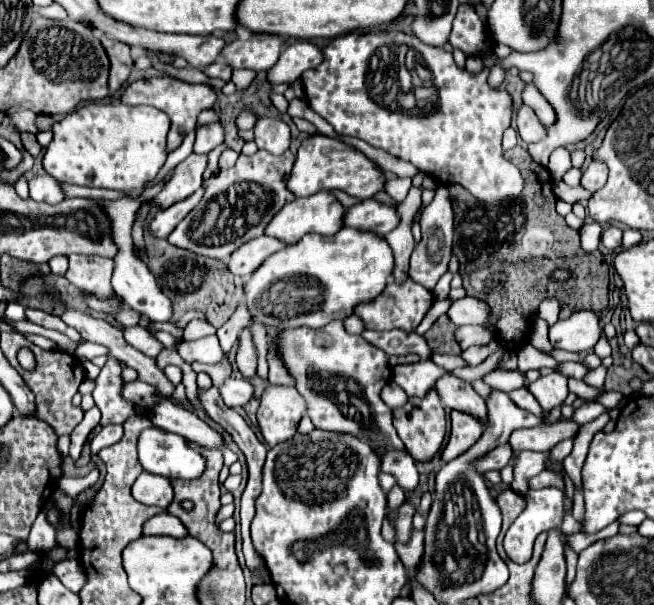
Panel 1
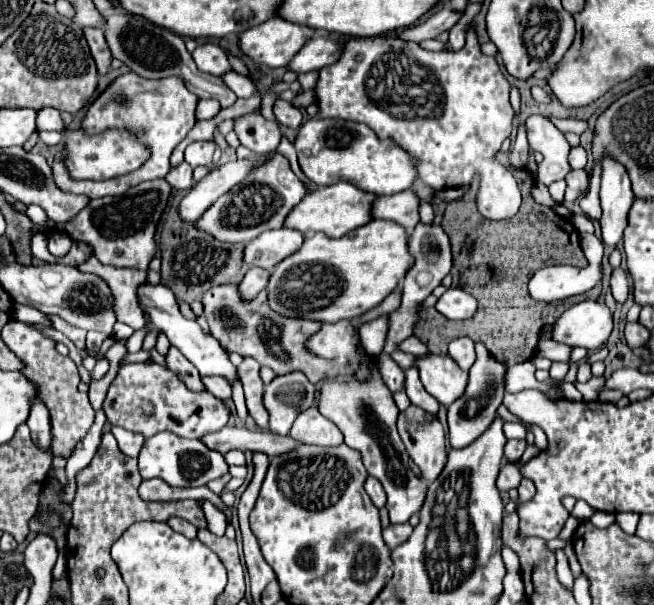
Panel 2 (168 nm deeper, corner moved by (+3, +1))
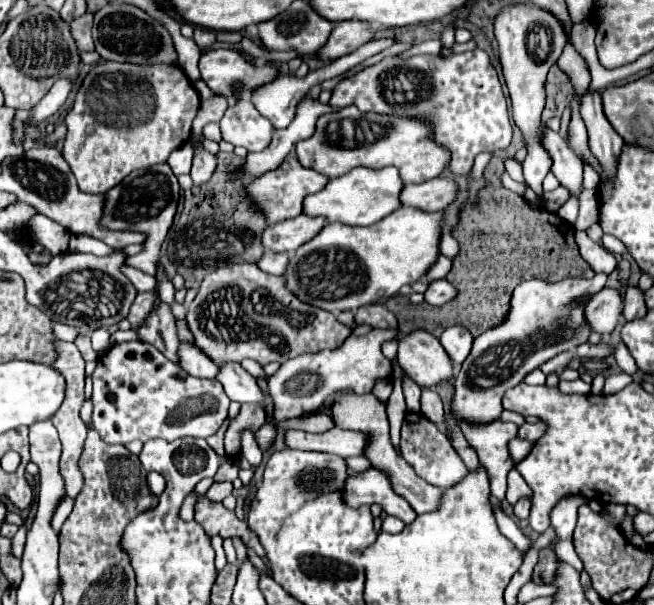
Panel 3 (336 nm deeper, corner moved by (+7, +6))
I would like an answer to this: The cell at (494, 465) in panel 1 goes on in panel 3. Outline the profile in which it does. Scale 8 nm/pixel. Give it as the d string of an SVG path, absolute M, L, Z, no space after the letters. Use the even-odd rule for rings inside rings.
M537 422L537 424L523 424L519 426L519 432L517 432L517 438L523 438L523 440L529 440L529 442L535 442L541 438L541 434L545 432L545 424Z

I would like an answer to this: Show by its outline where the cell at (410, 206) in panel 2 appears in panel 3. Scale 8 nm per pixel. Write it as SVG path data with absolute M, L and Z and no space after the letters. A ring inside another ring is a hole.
M433 178L421 184L407 184L399 194L401 206L413 206L423 212L439 212L453 202L455 184L447 178Z

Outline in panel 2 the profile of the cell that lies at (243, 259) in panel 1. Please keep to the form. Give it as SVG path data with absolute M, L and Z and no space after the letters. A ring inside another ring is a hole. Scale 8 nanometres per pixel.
M289 227L265 231L245 245L245 261L251 267L273 269L281 259L293 255L301 247L303 239L305 237L301 237L299 231Z

